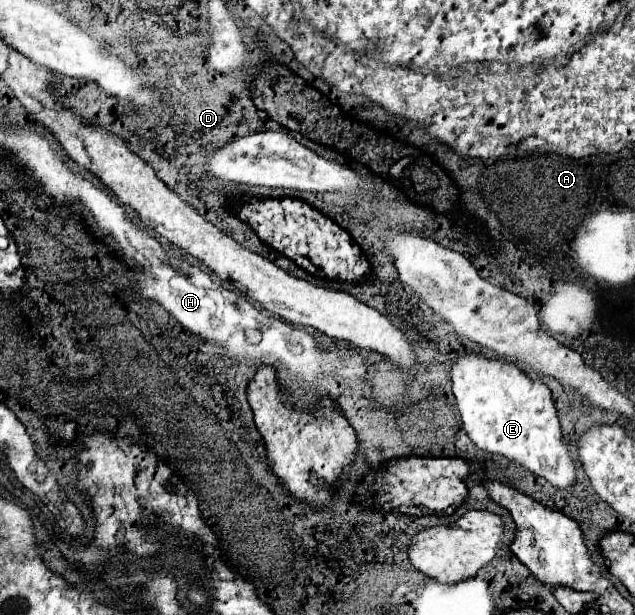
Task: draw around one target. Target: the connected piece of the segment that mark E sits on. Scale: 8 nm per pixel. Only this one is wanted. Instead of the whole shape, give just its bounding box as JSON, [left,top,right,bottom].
[452,353,576,491]

